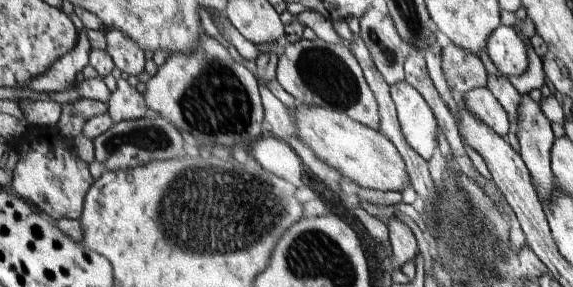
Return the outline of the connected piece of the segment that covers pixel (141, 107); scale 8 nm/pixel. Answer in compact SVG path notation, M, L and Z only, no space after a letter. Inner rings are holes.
M122 77L118 80L117 88L108 100L108 113L114 123L140 119L149 114L142 86L133 88Z

